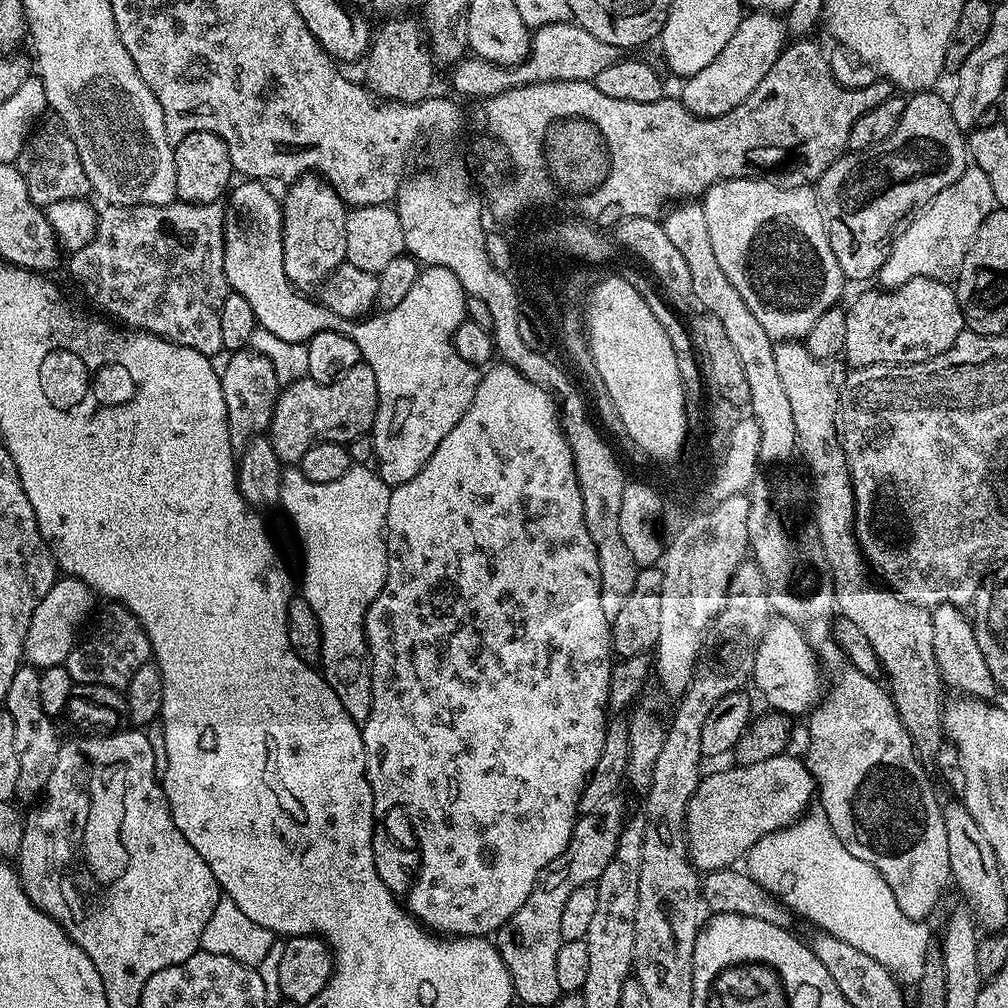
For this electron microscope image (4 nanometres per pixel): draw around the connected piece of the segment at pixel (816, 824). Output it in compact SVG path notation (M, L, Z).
M809 811L796 823L766 834L748 852L746 871L795 915L797 912L813 920L819 931L850 942L850 946L874 958L897 981L908 986L920 983L924 961L930 955L929 925L910 920L898 910L882 874L846 850L823 811Z

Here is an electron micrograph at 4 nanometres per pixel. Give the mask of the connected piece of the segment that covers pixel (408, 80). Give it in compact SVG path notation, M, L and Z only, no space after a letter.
M396 14L379 29L375 29L371 45L366 53L368 80L366 84L375 95L385 100L400 100L404 104L419 104L428 99L432 88L432 49L426 43L421 25L408 14Z

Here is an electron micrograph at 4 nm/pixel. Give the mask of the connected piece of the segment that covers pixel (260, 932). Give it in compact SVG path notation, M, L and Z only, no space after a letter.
M221 898L218 906L214 906L214 914L210 914L210 922L206 922L206 930L202 930L200 947L210 954L222 954L226 958L242 962L247 968L257 969L263 985L266 986L266 1002L270 1006L276 1006L282 999L278 975L285 944L282 940L274 943L272 940L273 932L266 930L266 926L258 926L258 922L246 918L246 914L238 907L238 902Z

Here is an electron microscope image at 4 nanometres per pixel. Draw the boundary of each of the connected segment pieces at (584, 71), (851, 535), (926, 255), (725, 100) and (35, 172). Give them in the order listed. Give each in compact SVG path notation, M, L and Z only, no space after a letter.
M575 22L544 25L531 33L532 48L519 66L495 64L479 58L464 58L451 69L452 88L464 96L487 98L497 96L521 84L541 84L551 80L595 81L597 74L610 62L621 59L621 49L594 38L587 30Z
M799 339L774 343L774 363L778 366L778 375L794 413L800 455L810 473L810 496L814 501L818 534L822 538L826 562L832 570L832 585L836 588L835 611L850 618L850 622L856 623L866 638L870 638L870 646L874 646L883 675L888 675L886 687L892 693L896 713L910 734L917 756L924 762L935 761L941 744L946 740L946 685L940 679L938 662L934 658L932 613L904 599L903 595L868 581L866 556L860 550L854 531L856 499L852 493L852 479L846 454L840 445L840 434L836 431L845 369L842 370L837 361L814 358Z
M978 167L965 168L956 182L950 182L950 186L943 188L903 225L902 231L893 239L886 262L878 273L879 287L891 290L919 276L951 281L960 271L964 256L974 242L982 222L996 207L990 178L986 178L984 171Z
M752 10L741 20L734 38L722 46L722 52L698 74L683 81L684 89L678 93L685 108L696 116L721 116L738 106L770 74L770 66L778 62L786 47L786 24L777 13Z
M63 127L44 128L33 131L26 146L22 146L22 154L16 159L16 169L22 174L30 196L35 204L47 206L63 200L82 200L92 192L90 178L86 178L86 170L82 166L82 158L74 146L74 142Z

